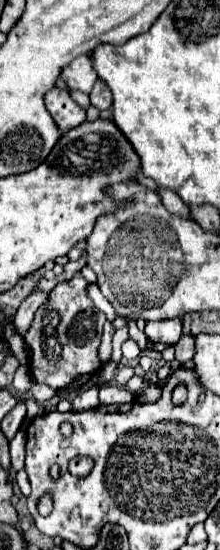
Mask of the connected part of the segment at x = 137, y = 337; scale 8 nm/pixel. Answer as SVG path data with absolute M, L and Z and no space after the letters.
M128 319L127 322L129 325L129 336L130 336L130 338L132 340L134 340L142 350L145 350L148 339L147 339L144 331L141 331L138 329L135 320Z

